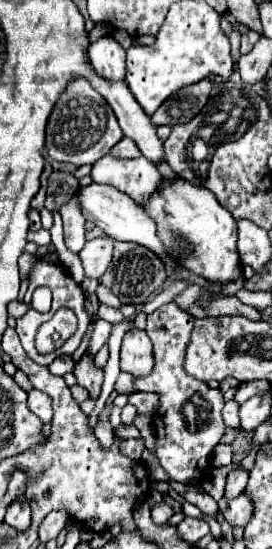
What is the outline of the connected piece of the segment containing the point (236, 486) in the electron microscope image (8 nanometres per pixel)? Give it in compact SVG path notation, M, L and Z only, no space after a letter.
M242 466L232 468L230 474L228 474L228 480L226 480L226 492L224 492L224 498L232 500L232 498L238 498L240 494L244 494L246 482L248 482L248 472L244 472Z

